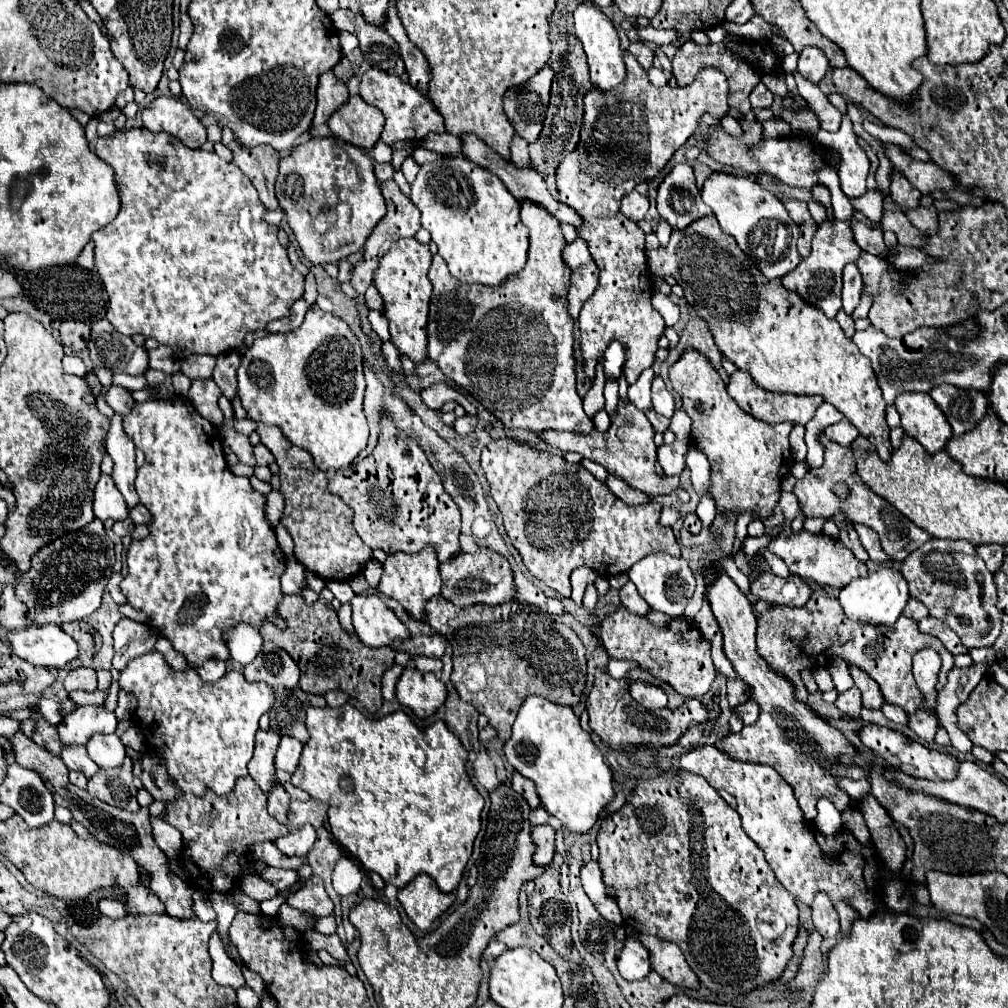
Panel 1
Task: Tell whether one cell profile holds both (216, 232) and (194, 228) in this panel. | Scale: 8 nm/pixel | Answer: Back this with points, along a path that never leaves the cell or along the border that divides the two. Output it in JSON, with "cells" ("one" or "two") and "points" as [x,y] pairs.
{"cells":"one","points":[[205,230]]}

